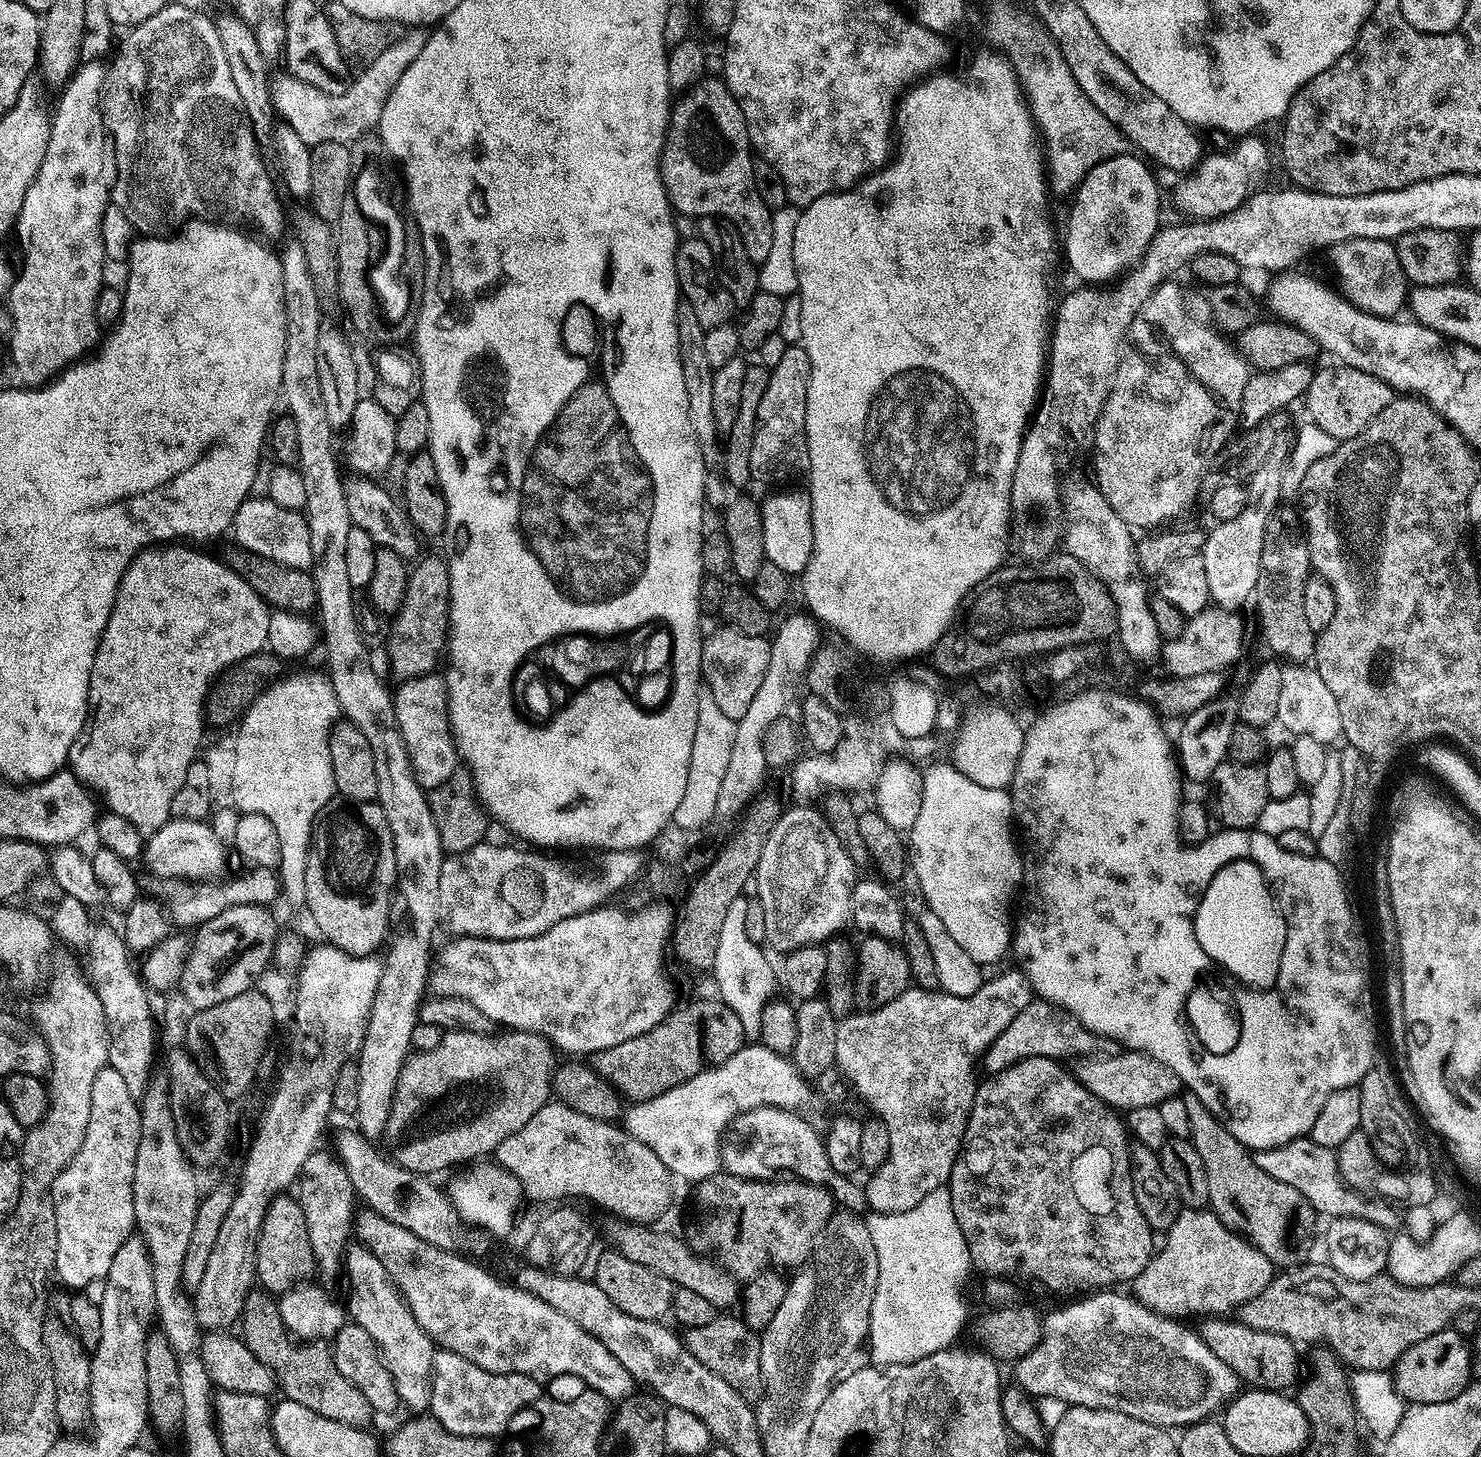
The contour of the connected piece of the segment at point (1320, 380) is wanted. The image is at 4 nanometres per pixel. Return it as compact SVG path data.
M1347 366L1335 367L1324 368L1313 375L1306 401L1308 400L1307 419L1339 442L1362 434L1362 430L1366 430L1366 426L1370 426L1370 422L1374 422L1374 418L1378 418L1386 406L1390 406L1394 393L1389 384L1374 378L1374 374L1366 374Z

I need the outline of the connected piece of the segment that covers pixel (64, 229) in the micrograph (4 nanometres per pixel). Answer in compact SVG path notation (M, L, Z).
M83 63L63 85L64 93L61 94L57 104L55 101L54 111L51 113L52 129L50 130L50 142L46 146L46 158L42 158L42 166L30 186L30 190L26 190L22 210L14 225L14 236L20 239L20 248L24 251L24 261L20 264L20 270L18 266L18 271L15 273L6 295L8 316L12 319L12 341L9 342L8 348L12 351L12 364L16 367L17 374L20 375L19 383L24 386L39 386L63 372L69 364L75 364L85 354L91 353L102 336L102 325L96 320L96 299L105 283L103 280L106 257L102 242L102 218L104 211L110 206L110 193L114 179L114 160L110 155L110 144L104 131L104 115L100 113L100 93L104 90L105 75L106 68L103 63Z

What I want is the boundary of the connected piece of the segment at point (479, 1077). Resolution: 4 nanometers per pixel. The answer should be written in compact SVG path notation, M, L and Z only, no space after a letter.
M515 1030L445 1032L442 1042L438 1042L438 1046L434 1046L434 1050L413 1051L402 1066L400 1077L396 1083L396 1094L392 1099L392 1113L386 1129L386 1141L388 1140L389 1148L387 1151L390 1153L391 1159L401 1168L411 1172L433 1174L432 1172L440 1172L443 1168L452 1168L455 1164L464 1164L467 1160L476 1160L479 1156L486 1155L487 1152L488 1155L495 1153L498 1145L506 1142L506 1138L510 1138L510 1134L518 1134L518 1130L522 1130L522 1126L526 1126L526 1122L530 1122L530 1118L534 1118L534 1114L538 1114L538 1110L542 1110L542 1106L553 1099L553 1076L558 1067L556 1056L558 1057L557 1049L545 1036L539 1036L536 1032L517 1032Z

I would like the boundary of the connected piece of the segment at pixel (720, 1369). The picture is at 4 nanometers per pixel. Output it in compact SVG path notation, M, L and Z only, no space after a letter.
M718 1314L715 1319L706 1322L706 1326L689 1328L683 1333L685 1346L706 1366L725 1379L735 1392L751 1404L759 1403L764 1396L764 1375L761 1370L761 1335L746 1326L741 1317Z

